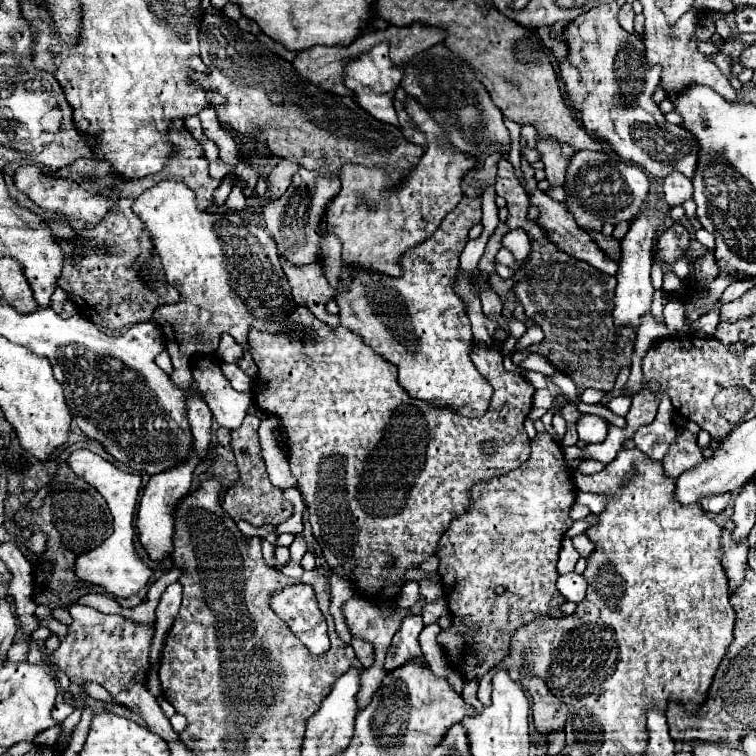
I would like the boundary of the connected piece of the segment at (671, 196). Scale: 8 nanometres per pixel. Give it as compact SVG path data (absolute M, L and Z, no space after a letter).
M669 173L663 179L663 197L665 201L669 201L669 205L681 205L685 199L689 199L693 195L693 185L689 177L683 177L683 173Z

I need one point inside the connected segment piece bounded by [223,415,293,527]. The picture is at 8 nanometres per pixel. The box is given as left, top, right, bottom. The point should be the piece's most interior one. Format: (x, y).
(254, 499)

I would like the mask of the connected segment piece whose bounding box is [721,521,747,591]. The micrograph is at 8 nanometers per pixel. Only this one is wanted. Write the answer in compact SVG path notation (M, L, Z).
M727 521L727 525L723 527L723 541L721 541L721 549L723 549L723 565L729 577L729 591L741 583L741 577L745 577L745 569L747 569L747 545L745 541L737 541L737 545L733 545L733 541L729 541L729 529L733 529L733 523Z

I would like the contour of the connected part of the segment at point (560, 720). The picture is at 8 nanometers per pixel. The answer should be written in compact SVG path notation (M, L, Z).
M523 677L521 683L533 697L533 723L537 731L549 733L561 729L567 719L567 705L561 703L541 679Z

